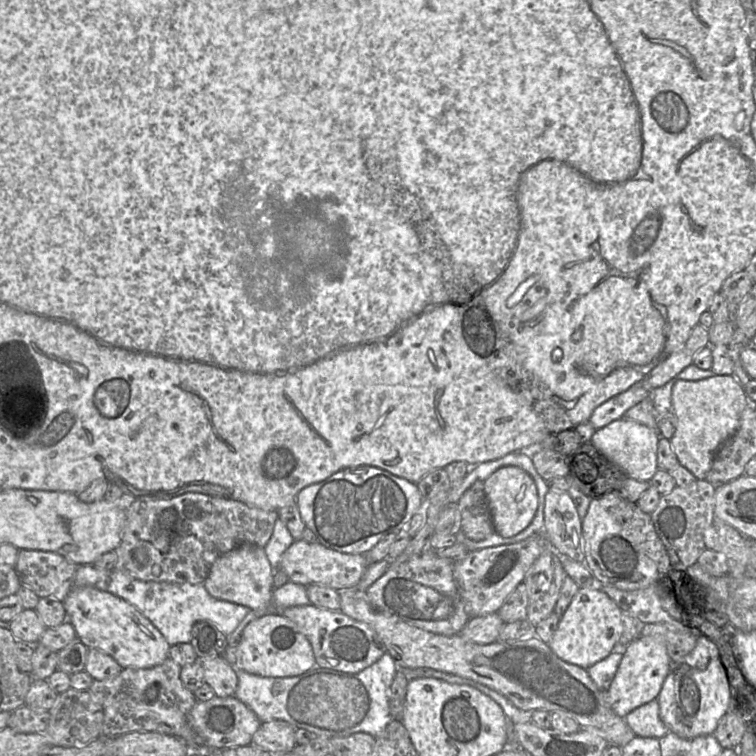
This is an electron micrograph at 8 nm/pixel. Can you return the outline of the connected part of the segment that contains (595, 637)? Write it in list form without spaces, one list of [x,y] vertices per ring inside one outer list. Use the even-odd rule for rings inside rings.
[[[588,588],[579,589],[557,621],[548,647],[561,661],[588,670],[612,653],[613,645],[621,633],[621,616],[621,611],[604,592]]]

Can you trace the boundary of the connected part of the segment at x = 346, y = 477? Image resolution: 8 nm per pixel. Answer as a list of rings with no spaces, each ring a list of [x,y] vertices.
[[[372,466],[339,470],[324,481],[303,488],[296,496],[296,503],[305,526],[315,534],[319,544],[341,553],[361,555],[365,555],[384,536],[397,534],[424,507],[415,483]]]

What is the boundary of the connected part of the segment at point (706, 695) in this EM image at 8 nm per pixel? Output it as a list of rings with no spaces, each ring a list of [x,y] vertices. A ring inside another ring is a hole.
[[[706,637],[698,638],[695,648],[668,674],[656,701],[668,733],[685,739],[712,735],[729,701],[728,678],[717,646]]]

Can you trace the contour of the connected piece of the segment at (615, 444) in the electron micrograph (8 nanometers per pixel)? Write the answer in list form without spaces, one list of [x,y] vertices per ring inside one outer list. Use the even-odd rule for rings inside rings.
[[[627,416],[616,419],[596,430],[590,442],[629,477],[650,481],[658,467],[657,449],[660,435],[652,429]]]

